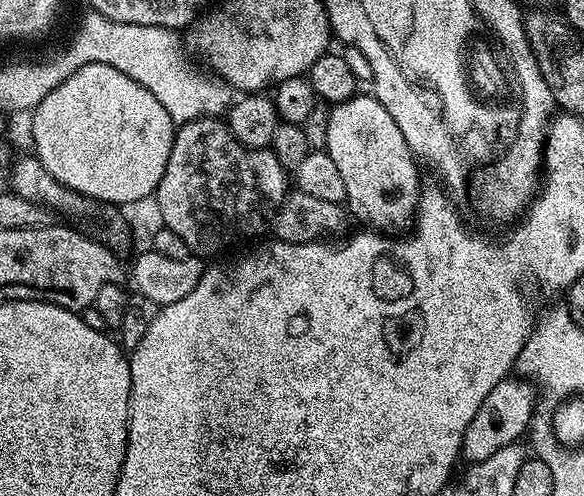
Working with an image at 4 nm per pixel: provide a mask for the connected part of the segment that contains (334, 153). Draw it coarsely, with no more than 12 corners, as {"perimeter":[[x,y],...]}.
{"perimeter":[[374,95],[328,110],[323,152],[372,231],[415,222],[420,173]]}

